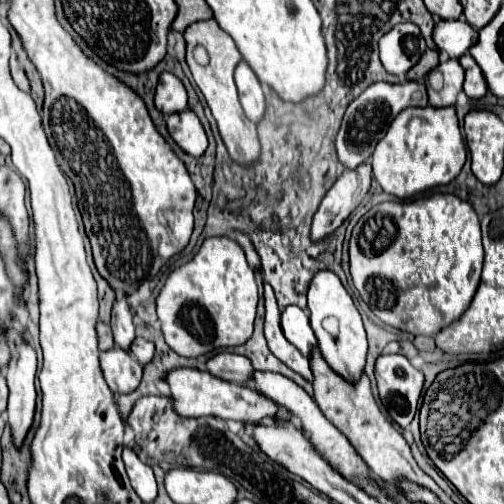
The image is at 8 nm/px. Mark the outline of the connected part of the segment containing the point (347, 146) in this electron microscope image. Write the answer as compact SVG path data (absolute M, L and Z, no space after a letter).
M374 82L370 84L356 100L352 100L346 108L346 114L342 118L340 130L336 134L336 154L338 160L344 164L344 168L354 170L360 164L370 162L372 152L376 148L376 134L384 132L390 122L408 106L426 106L426 86L418 82L402 82L402 84L388 84L388 82Z

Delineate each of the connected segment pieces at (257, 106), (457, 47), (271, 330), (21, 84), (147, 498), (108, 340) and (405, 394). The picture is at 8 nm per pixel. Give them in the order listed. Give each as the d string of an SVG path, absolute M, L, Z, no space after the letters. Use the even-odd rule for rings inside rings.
M240 62L234 74L236 86L238 86L238 94L240 94L240 104L244 108L244 114L248 116L248 120L252 120L254 124L258 124L264 116L264 90L262 84L258 82L256 74L250 70L250 66L246 66L246 62Z
M466 18L456 20L440 20L434 26L432 38L438 46L438 50L446 52L450 58L460 58L478 42L478 30L466 22Z
M264 282L264 300L266 300L266 318L264 318L264 336L268 342L270 352L282 360L286 366L290 366L294 372L302 374L306 380L312 382L312 370L308 364L308 358L302 358L302 354L298 354L298 348L294 344L290 344L280 328L280 310L276 306L276 298L274 298L274 290L270 284Z
M12 54L12 58L10 58L10 72L12 72L12 78L14 78L16 86L18 86L20 90L24 90L24 92L30 92L28 78L26 78L24 70L22 70L22 68L18 66L18 62L16 62L16 54Z
M124 448L122 458L124 458L126 472L128 472L128 478L132 482L132 488L136 490L136 494L142 498L142 502L154 502L154 498L158 494L158 486L156 486L152 468L148 464L144 464L130 448Z
M98 322L98 342L100 342L100 350L108 350L114 348L114 336L108 324Z
M382 354L376 360L376 380L380 400L392 420L400 424L400 428L408 428L418 412L424 374L416 370L402 354Z

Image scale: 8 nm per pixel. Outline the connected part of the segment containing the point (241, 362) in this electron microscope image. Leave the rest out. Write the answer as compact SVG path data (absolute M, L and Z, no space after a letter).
M220 352L206 360L206 368L210 374L226 380L226 382L240 382L246 384L250 380L250 374L254 372L250 360L240 354Z

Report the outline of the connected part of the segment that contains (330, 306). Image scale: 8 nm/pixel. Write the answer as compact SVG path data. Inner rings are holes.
M320 270L318 274L314 274L308 290L308 310L310 310L310 324L318 338L322 356L326 358L326 362L332 366L334 372L338 372L350 382L356 382L364 370L368 342L360 312L356 310L352 296L346 292L346 288L342 286L340 278L334 272Z

